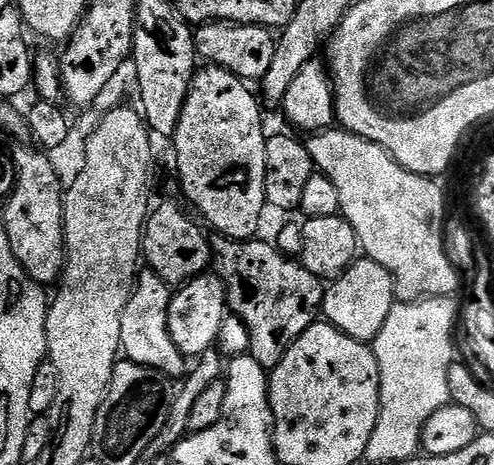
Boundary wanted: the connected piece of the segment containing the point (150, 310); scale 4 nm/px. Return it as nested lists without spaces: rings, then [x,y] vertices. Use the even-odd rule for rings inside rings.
[[[142,270],[133,284],[133,292],[127,301],[127,309],[123,309],[121,351],[124,358],[130,359],[133,363],[147,365],[170,377],[181,377],[186,374],[187,359],[177,348],[175,341],[171,341],[169,306],[172,300],[173,291],[170,284],[165,283],[163,277],[159,277],[153,271]]]

